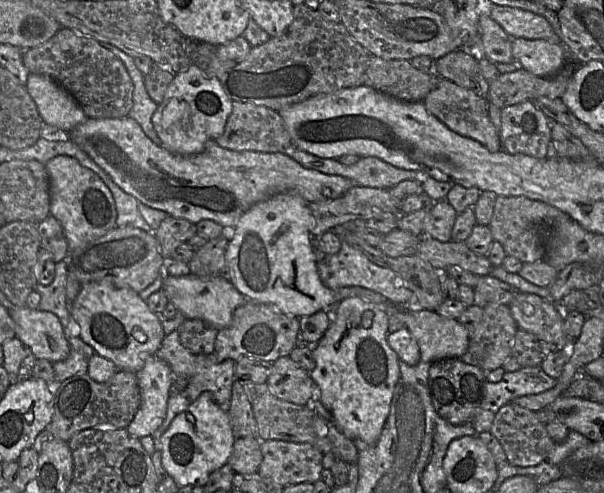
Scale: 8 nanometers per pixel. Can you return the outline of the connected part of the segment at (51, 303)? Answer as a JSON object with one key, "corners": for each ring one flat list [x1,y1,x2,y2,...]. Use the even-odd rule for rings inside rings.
{"corners":[[68,255,55,265,55,276,49,285,37,283,35,291,40,295,38,309,55,314,65,329,69,323,69,307,66,302,66,277,68,273]]}

